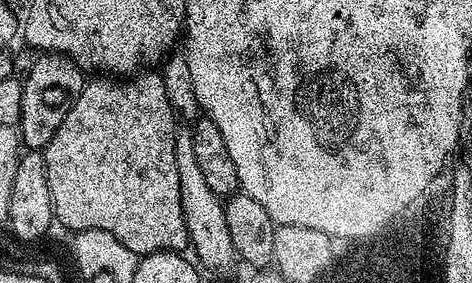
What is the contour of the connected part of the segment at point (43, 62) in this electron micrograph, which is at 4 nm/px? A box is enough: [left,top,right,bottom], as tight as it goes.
[17,53,85,151]

